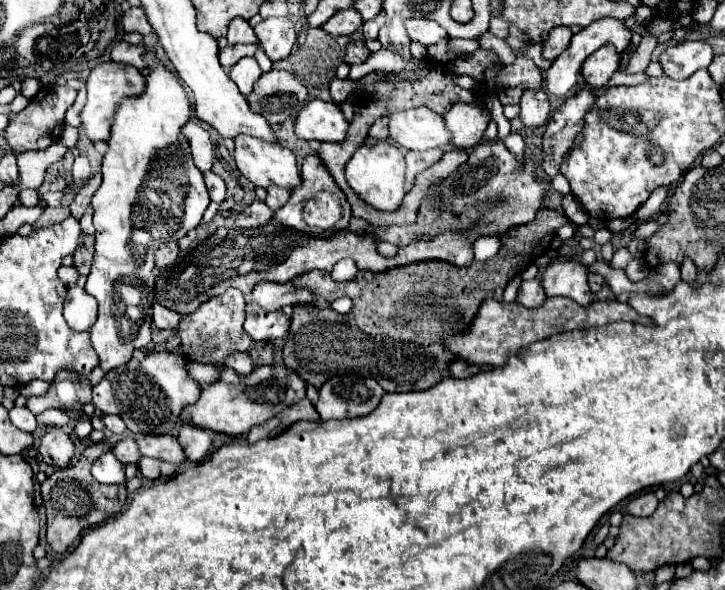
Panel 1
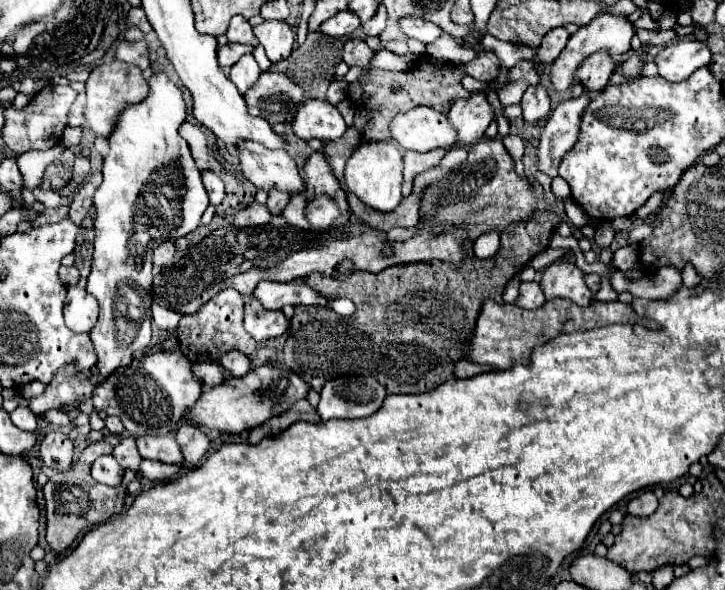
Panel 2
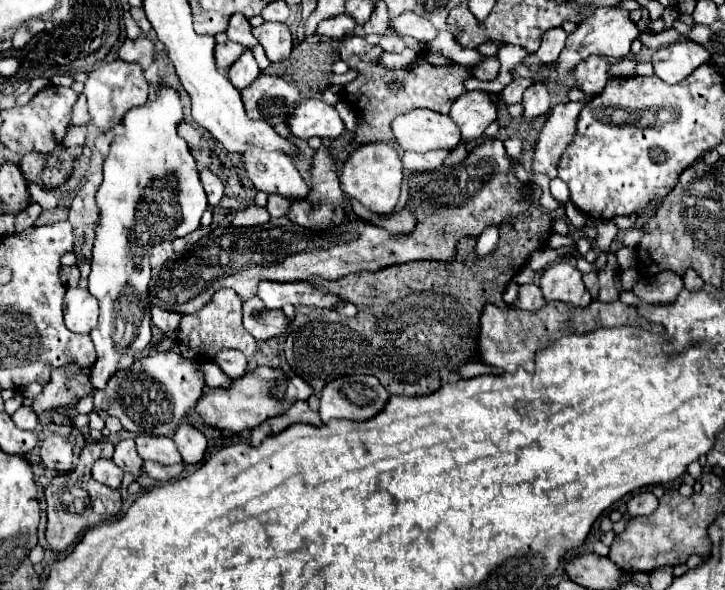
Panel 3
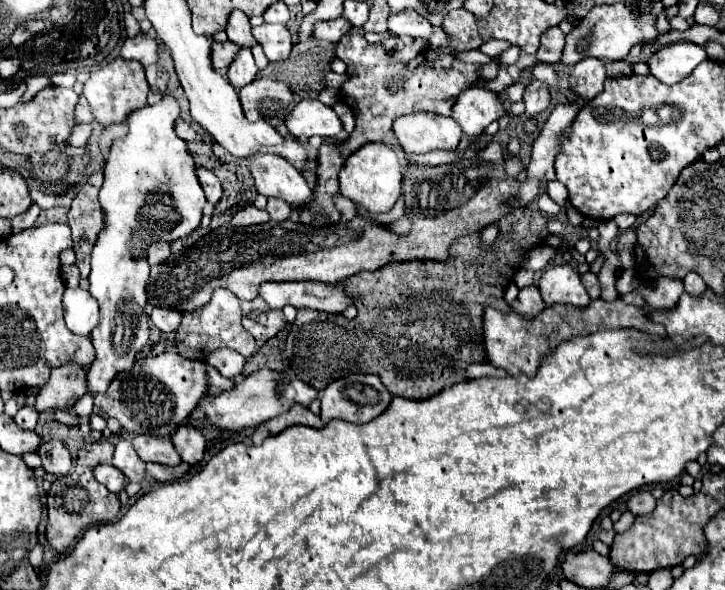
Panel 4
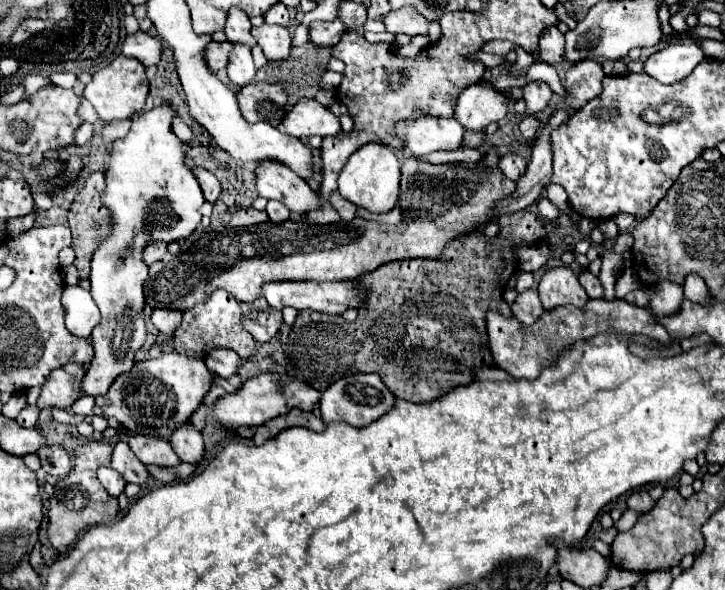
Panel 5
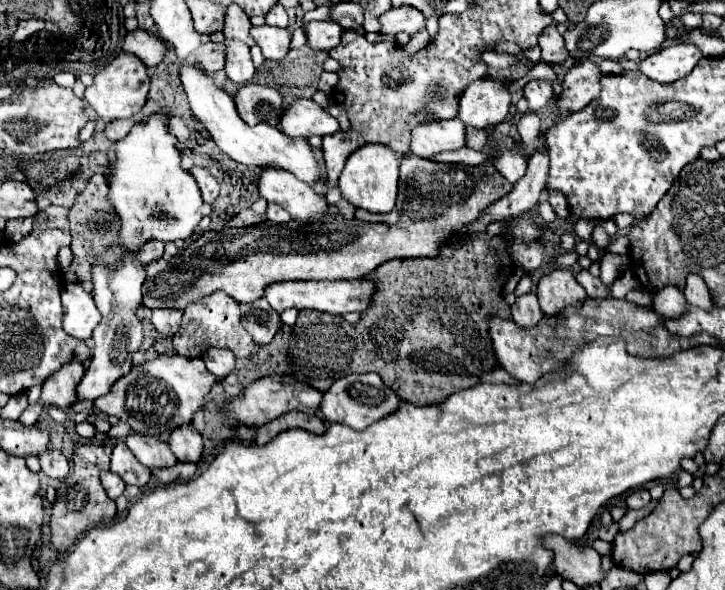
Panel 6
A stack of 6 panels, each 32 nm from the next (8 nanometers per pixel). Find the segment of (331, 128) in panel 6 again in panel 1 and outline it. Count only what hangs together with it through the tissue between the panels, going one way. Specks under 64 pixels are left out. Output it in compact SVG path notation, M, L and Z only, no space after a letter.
M312 100L308 102L296 118L294 132L302 140L320 140L320 142L342 142L348 130L348 122L334 102Z

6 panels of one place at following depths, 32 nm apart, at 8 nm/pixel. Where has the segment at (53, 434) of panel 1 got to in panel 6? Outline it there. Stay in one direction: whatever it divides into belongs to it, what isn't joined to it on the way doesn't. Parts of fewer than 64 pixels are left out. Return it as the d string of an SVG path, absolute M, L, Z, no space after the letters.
M46 450L40 454L40 466L42 472L54 480L64 480L70 472L70 464L60 450Z

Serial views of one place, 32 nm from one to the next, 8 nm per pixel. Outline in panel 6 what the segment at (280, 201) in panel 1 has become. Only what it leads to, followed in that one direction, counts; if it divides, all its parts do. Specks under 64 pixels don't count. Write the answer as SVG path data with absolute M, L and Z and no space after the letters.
M268 204L266 218L272 220L272 222L278 222L278 224L282 224L282 222L290 222L290 220L292 220L290 214L288 214L282 206L276 206L276 204Z

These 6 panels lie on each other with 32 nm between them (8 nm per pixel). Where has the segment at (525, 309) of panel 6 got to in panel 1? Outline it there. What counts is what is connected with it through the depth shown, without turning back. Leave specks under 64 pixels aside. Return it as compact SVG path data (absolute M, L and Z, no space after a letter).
M530 280L530 282L520 284L520 292L516 298L518 304L522 304L526 308L538 308L544 304L544 300L546 300L546 294L544 294L540 280Z

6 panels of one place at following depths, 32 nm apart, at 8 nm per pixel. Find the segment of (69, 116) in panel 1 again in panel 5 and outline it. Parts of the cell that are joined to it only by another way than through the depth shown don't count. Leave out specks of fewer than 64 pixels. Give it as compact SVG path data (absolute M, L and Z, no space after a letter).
M82 97L82 102L78 108L80 117L87 122L95 123L98 120L98 116L91 104Z

